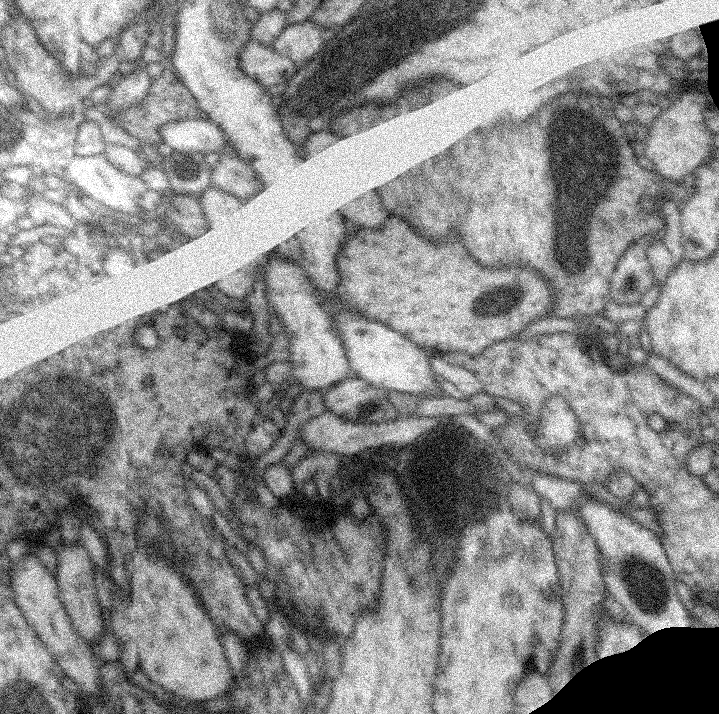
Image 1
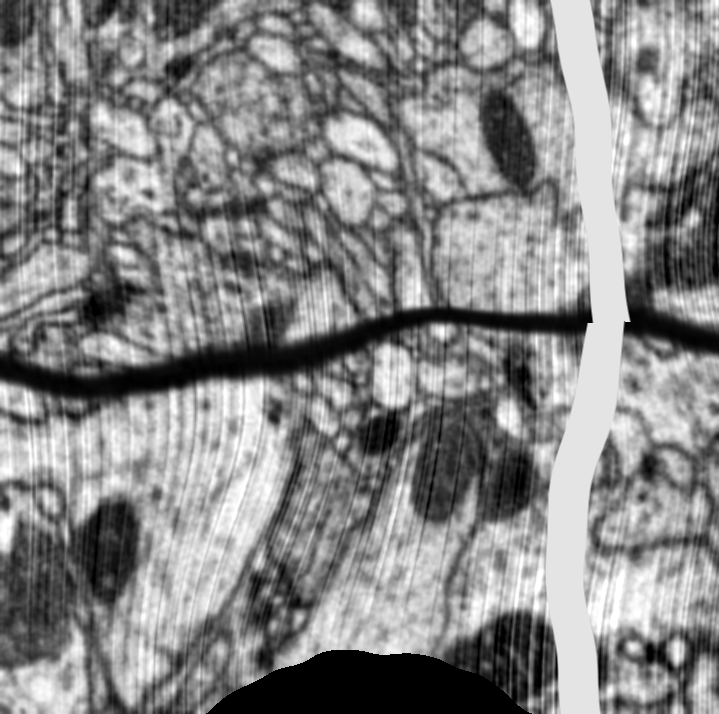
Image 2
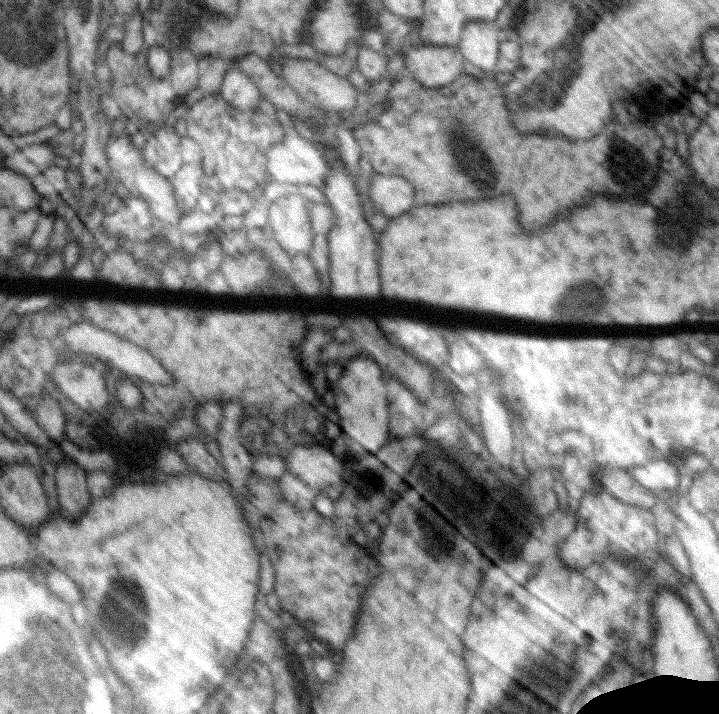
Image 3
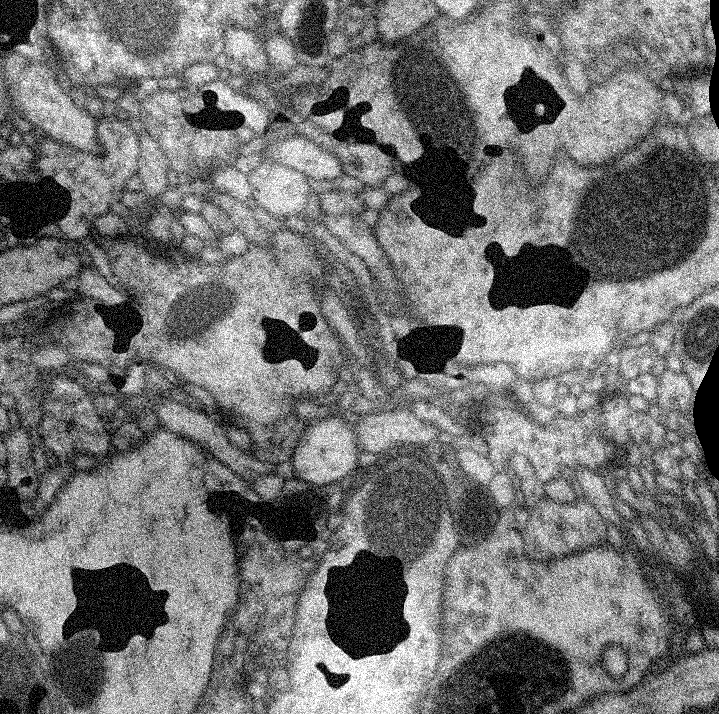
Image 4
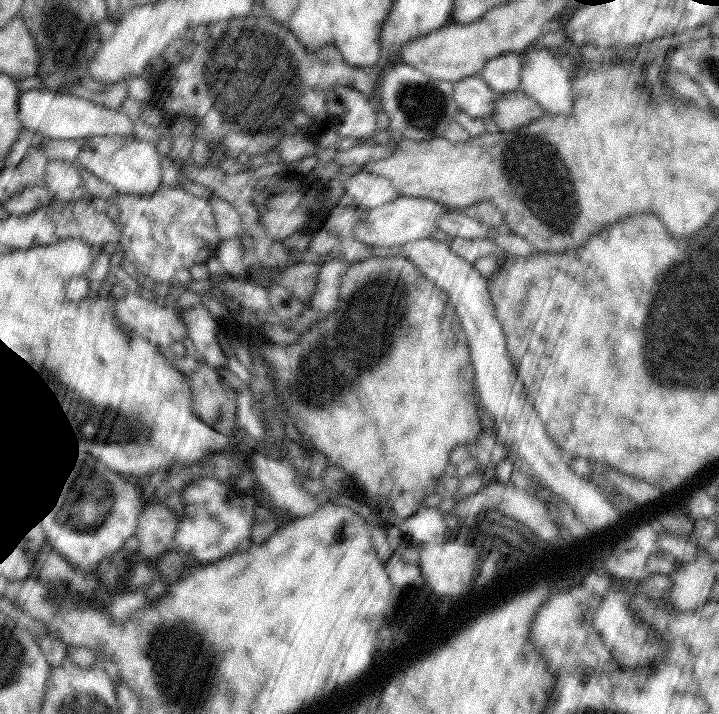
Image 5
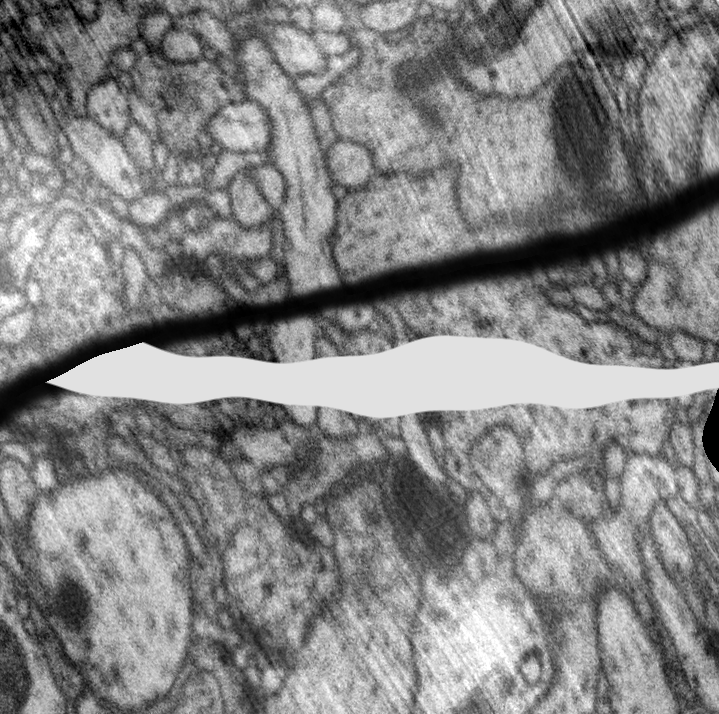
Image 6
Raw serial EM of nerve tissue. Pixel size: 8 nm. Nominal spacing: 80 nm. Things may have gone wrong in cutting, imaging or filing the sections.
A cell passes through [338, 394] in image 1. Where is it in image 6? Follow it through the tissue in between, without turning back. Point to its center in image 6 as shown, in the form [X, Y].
[334, 419]

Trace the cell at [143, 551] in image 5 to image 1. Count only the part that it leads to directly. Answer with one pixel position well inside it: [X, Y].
[76, 581]

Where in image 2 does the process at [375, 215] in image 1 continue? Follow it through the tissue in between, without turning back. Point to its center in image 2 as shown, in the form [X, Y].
[434, 174]

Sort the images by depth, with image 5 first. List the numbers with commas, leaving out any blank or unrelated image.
5, 4, 2, 3, 6, 1

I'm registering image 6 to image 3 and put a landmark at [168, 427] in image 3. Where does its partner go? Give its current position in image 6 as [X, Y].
[104, 411]

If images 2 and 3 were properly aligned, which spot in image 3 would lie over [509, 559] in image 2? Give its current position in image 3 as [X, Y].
[525, 591]

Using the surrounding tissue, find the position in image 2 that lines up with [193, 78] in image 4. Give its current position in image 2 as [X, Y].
[254, 39]

